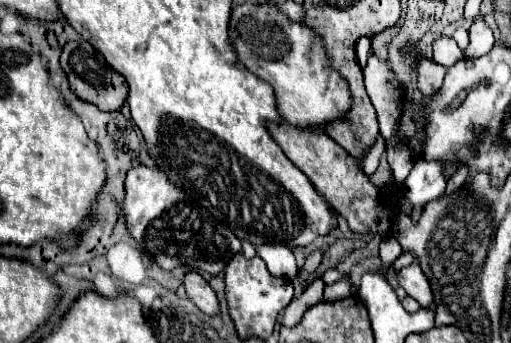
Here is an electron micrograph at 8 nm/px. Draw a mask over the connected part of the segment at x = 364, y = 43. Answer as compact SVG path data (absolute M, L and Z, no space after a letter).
M361 36L357 40L357 46L355 46L355 58L357 58L357 64L361 68L365 68L369 54L371 54L371 38L369 36Z

